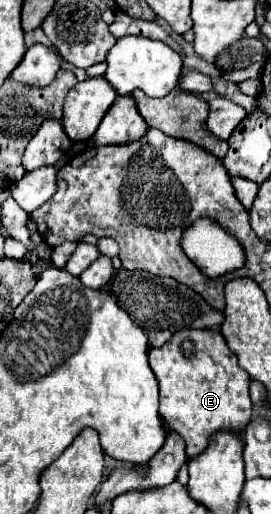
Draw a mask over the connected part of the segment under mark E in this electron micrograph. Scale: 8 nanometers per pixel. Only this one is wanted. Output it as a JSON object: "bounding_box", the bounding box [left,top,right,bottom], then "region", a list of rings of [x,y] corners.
{"bounding_box":[148,330,252,458],"region":[[[180,330],[178,334],[174,334],[174,338],[170,338],[170,342],[166,342],[166,346],[150,348],[148,358],[150,358],[150,368],[160,384],[160,414],[166,418],[168,426],[184,438],[188,458],[200,456],[208,448],[210,438],[216,432],[234,432],[234,434],[244,432],[252,414],[252,402],[248,396],[250,376],[246,374],[246,370],[238,366],[236,354],[230,352],[226,338],[220,332]]]}

